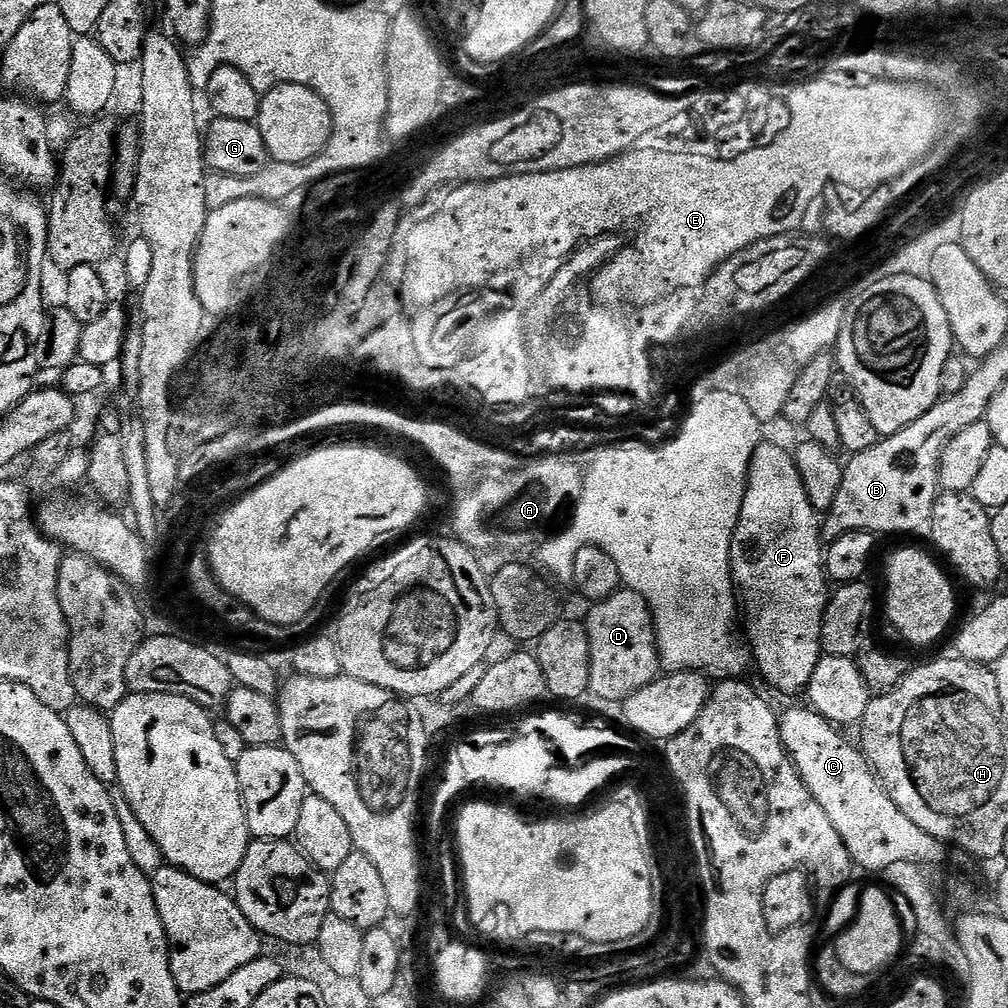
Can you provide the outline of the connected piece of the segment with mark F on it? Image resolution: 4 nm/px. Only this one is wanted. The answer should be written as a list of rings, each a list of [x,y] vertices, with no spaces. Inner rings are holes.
[[[760,443],[750,462],[746,498],[732,539],[732,579],[736,581],[739,599],[743,607],[744,604],[748,607],[748,616],[752,619],[750,652],[755,667],[757,664],[761,674],[780,692],[803,693],[822,655],[824,612],[828,609],[830,595],[830,581],[824,570],[825,551],[822,520],[814,506],[810,506],[795,455],[776,444]]]

